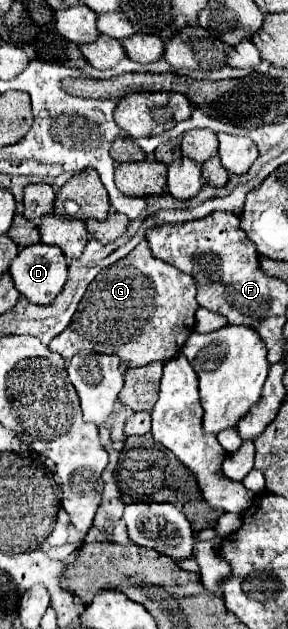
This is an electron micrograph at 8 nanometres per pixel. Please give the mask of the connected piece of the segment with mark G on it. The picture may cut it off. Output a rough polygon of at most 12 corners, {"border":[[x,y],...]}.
{"border":[[147,241],[93,279],[49,343],[117,355],[121,371],[181,353],[193,277]]}

